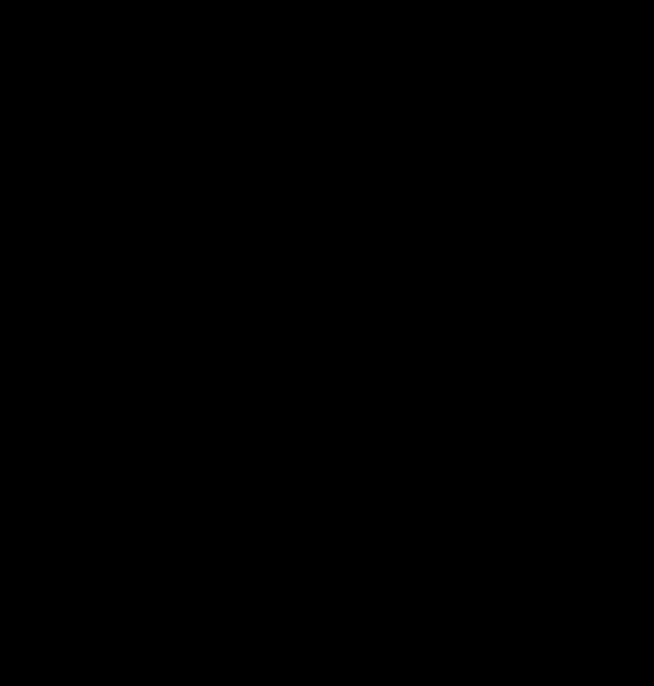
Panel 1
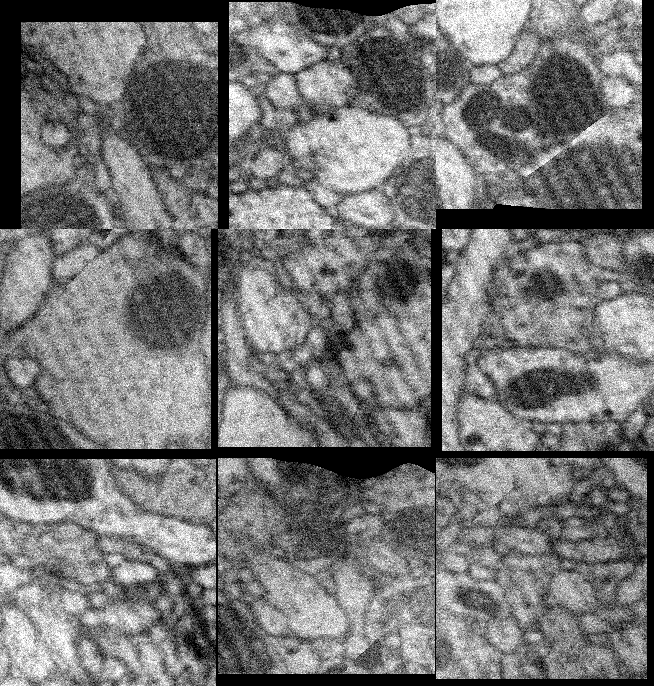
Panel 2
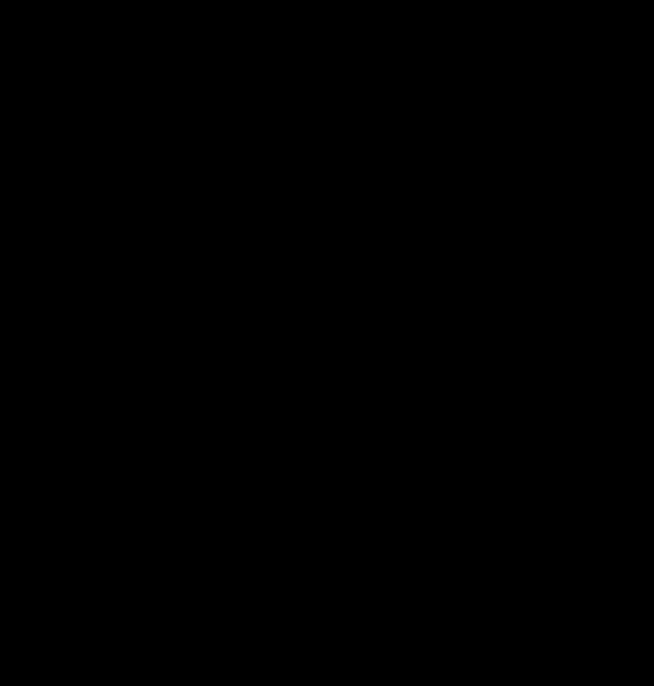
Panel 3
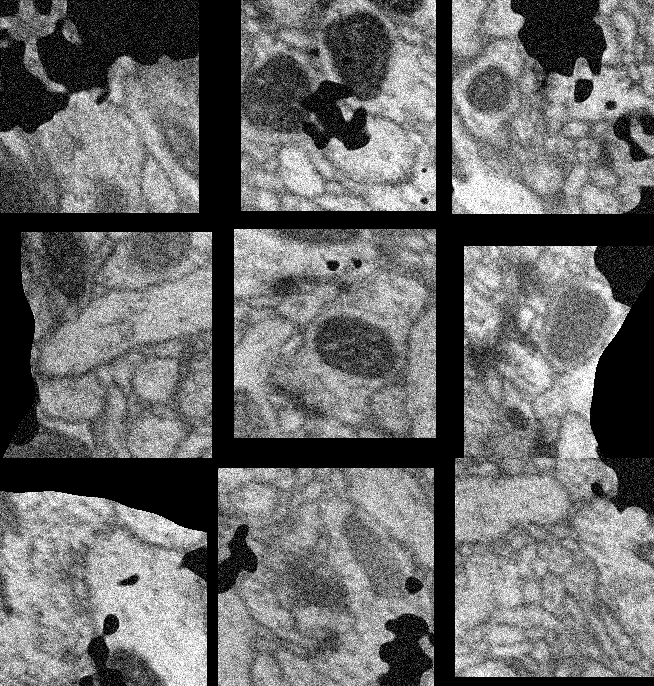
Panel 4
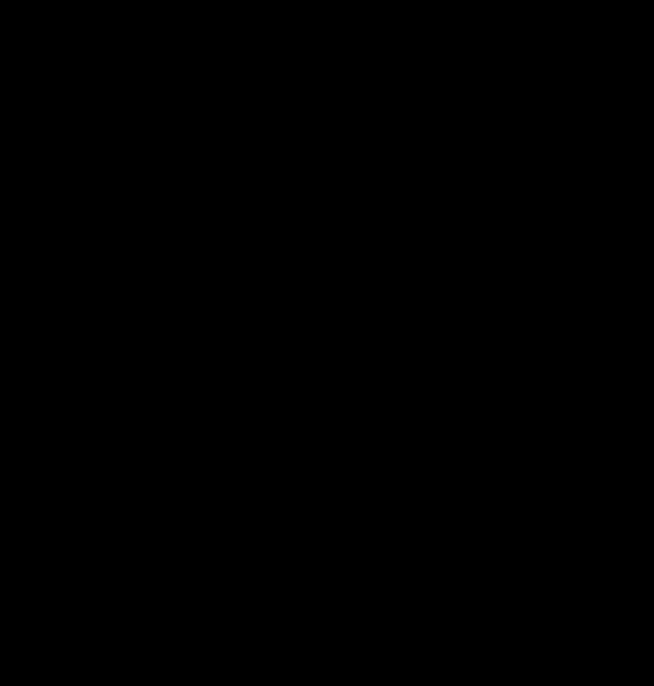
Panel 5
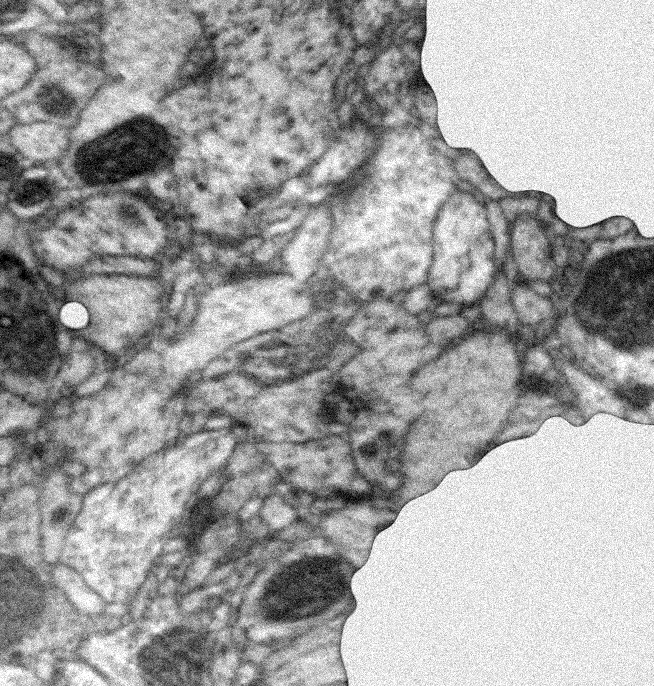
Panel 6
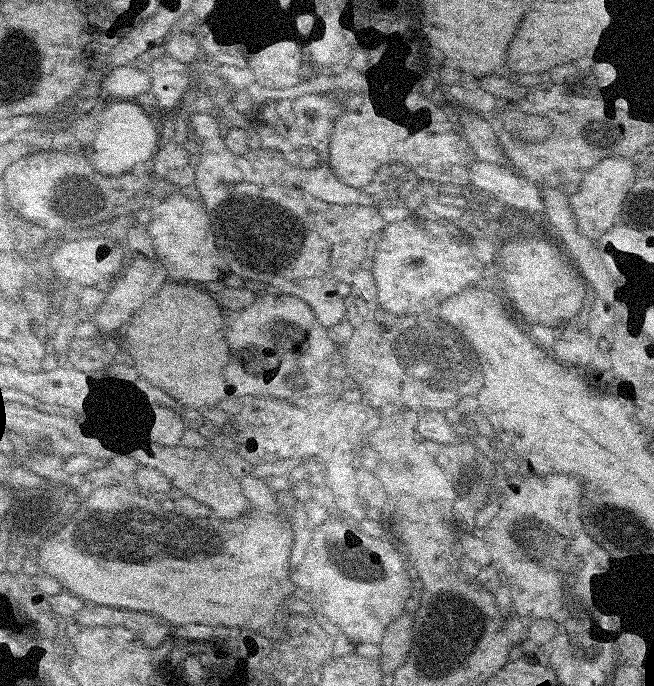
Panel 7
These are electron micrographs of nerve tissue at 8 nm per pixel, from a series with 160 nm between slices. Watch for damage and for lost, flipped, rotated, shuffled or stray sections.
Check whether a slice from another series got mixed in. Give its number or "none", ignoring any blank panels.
2

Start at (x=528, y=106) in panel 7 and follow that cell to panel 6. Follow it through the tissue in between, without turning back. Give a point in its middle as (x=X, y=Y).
(x=64, y=79)

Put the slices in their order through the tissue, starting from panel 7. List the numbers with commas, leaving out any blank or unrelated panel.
7, 6, 4

